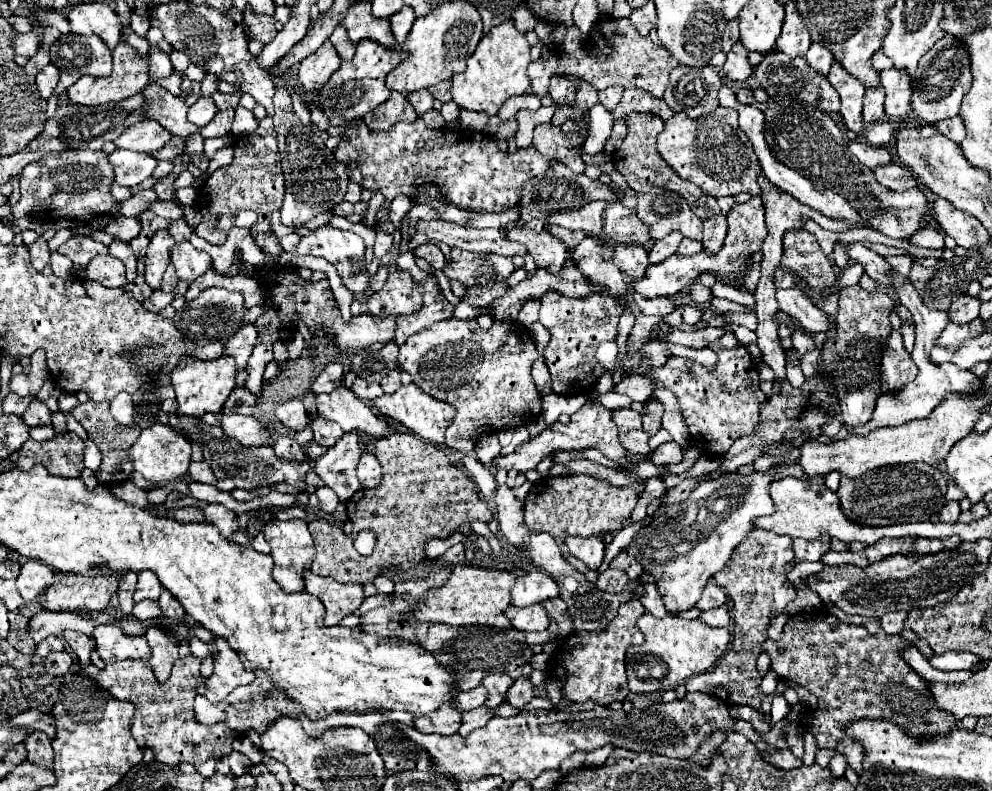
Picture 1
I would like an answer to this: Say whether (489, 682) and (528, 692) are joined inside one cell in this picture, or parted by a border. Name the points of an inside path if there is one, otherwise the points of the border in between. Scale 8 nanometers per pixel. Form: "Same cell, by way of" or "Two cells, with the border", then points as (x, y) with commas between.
Two cells, with the border (506, 701), (506, 695), (508, 694), (510, 687), (512, 687), (512, 685), (514, 684), (514, 681)

